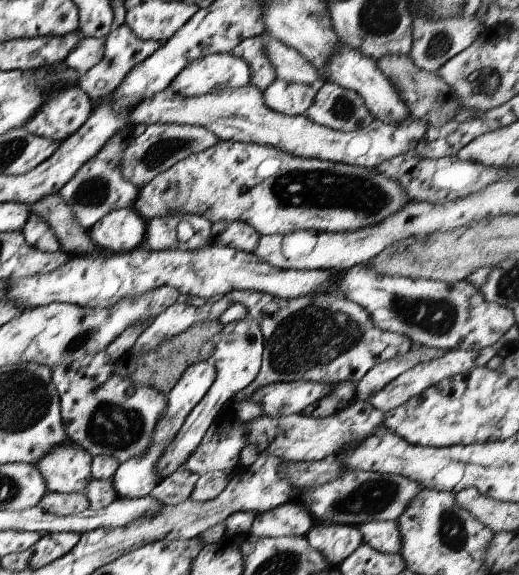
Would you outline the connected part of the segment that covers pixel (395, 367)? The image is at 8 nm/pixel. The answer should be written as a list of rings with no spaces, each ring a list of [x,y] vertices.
[[[419,349],[410,350],[402,357],[396,356],[390,361],[385,361],[374,365],[362,379],[356,383],[356,393],[358,399],[366,401],[379,391],[382,391],[390,381],[394,381],[401,373],[412,369],[415,365],[445,354],[446,350],[438,349]]]

